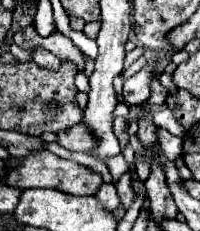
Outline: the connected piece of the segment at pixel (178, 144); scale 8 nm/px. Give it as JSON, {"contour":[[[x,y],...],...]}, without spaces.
{"contour":[[[158,128],[156,134],[158,134],[158,150],[162,152],[162,156],[168,160],[176,160],[182,154],[182,138],[176,138],[162,128]]]}

